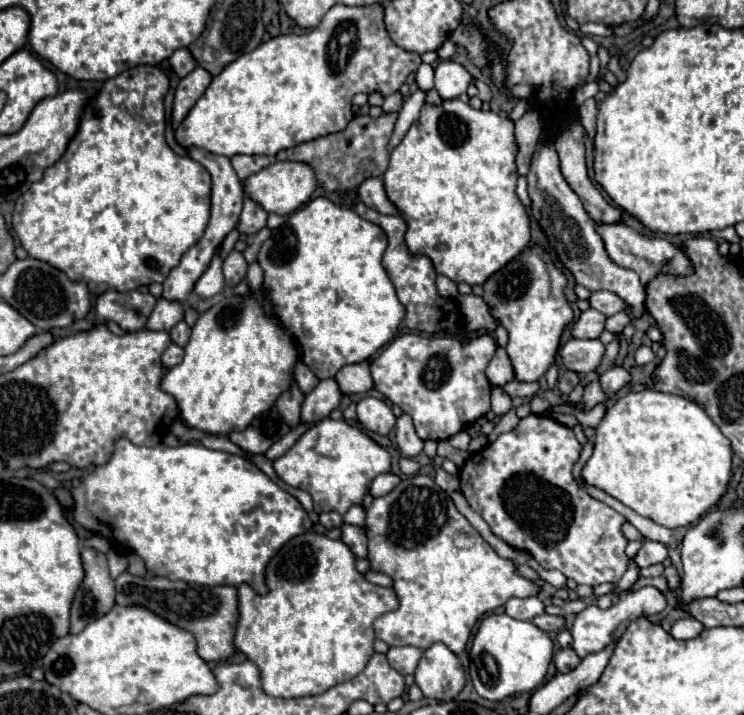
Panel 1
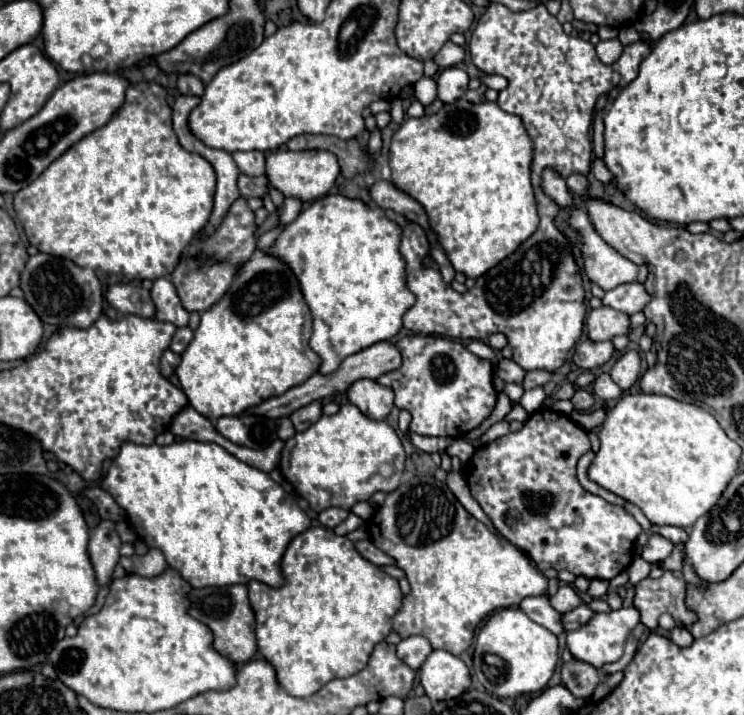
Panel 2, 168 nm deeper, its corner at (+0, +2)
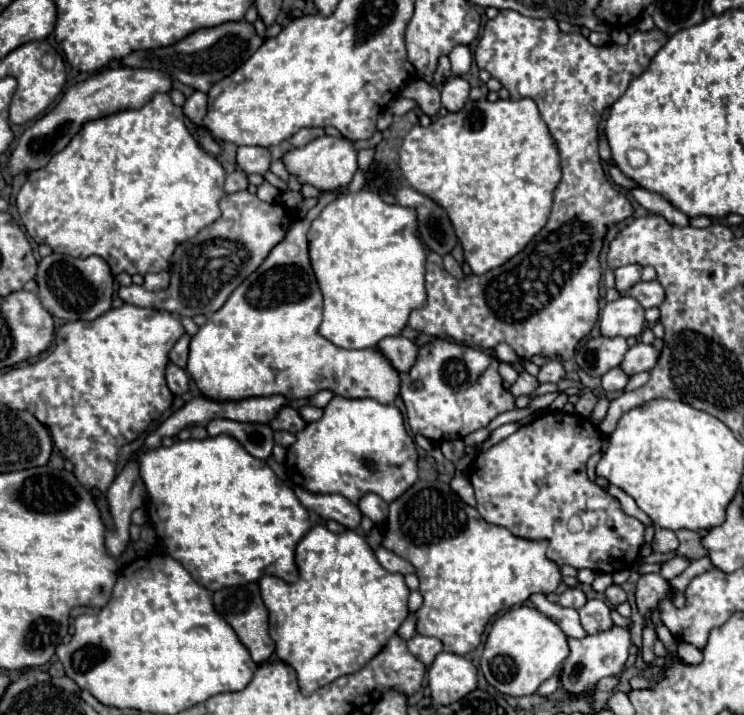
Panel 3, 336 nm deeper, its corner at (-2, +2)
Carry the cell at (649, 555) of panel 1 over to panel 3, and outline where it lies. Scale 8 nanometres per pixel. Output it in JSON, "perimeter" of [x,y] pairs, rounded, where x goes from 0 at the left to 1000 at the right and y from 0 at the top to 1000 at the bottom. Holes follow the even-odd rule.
{"perimeter":[[[882,738],[876,766],[879,766],[879,772],[903,772],[903,769],[911,766],[911,752],[909,752],[909,747],[903,741]]]}

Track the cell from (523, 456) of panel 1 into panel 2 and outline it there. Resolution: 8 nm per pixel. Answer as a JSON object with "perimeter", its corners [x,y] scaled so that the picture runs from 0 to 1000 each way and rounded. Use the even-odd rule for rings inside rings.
{"perimeter":[[[726,571],[704,590],[702,601],[683,604],[659,621],[640,627],[637,638],[624,649],[624,669],[645,710],[656,719],[672,747],[704,769],[726,797],[763,797],[785,808],[823,811],[839,800],[849,786],[849,761],[855,758],[863,736],[841,713],[817,705],[812,697],[788,688],[774,669],[774,646],[793,629],[788,601],[774,596],[763,582],[745,579]]]}

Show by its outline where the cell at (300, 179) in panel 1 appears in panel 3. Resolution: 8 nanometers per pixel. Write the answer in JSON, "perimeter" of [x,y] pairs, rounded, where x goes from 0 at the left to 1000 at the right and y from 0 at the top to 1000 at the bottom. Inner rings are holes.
{"perimeter":[[[430,190],[417,201],[411,201],[409,207],[398,207],[382,215],[379,224],[387,241],[401,246],[406,257],[419,257],[435,269],[470,257],[476,241],[481,238],[481,210],[476,207],[476,199],[468,193],[452,193],[452,190]]]}

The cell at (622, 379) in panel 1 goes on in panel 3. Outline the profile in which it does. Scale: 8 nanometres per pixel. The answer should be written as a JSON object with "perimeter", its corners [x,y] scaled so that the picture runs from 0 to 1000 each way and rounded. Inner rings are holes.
{"perimeter":[[[858,478],[855,484],[849,484],[841,492],[833,515],[844,526],[849,526],[849,523],[858,523],[858,520],[866,520],[866,517],[876,517],[882,512],[882,506],[884,506],[884,490],[876,481]]]}

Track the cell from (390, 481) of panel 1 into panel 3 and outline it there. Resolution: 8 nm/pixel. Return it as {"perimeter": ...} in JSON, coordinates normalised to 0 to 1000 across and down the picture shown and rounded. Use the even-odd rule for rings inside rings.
{"perimeter":[[[489,691],[481,702],[481,710],[489,722],[495,722],[503,733],[516,733],[522,722],[522,705],[508,691]]]}

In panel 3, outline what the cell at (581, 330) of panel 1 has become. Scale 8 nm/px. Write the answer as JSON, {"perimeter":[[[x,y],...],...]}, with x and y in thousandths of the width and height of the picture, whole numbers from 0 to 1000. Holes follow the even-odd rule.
{"perimeter":[[[833,414],[825,422],[817,422],[806,439],[806,462],[812,470],[860,470],[866,462],[866,431],[855,417]]]}

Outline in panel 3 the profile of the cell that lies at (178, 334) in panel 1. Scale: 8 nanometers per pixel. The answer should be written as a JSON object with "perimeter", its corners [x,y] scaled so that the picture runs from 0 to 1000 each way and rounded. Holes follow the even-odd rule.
{"perimeter":[[[247,467],[231,487],[228,492],[228,503],[242,512],[242,515],[250,515],[250,506],[253,506],[253,481],[255,481],[255,470]]]}

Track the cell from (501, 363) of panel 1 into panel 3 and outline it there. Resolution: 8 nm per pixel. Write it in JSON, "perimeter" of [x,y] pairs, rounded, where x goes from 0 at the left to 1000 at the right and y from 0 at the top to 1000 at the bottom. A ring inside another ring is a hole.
{"perimeter":[[[702,520],[702,523],[696,526],[696,531],[685,540],[685,548],[688,548],[691,554],[699,554],[699,551],[715,551],[723,540],[726,540],[726,534],[723,534],[715,523]]]}

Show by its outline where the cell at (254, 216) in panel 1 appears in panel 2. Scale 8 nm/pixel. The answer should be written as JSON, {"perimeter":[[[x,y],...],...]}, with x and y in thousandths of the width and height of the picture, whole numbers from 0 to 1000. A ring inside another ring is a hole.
{"perimeter":[[[323,243],[323,249],[320,249],[320,263],[323,263],[323,271],[325,271],[325,274],[355,277],[355,274],[360,271],[360,252],[358,252],[358,246],[339,249],[339,246]]]}

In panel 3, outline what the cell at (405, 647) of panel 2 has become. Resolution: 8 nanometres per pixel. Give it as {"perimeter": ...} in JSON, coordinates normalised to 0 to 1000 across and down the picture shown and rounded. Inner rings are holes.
{"perimeter":[[[559,887],[556,892],[548,895],[548,909],[573,931],[578,931],[586,920],[586,915],[594,912],[594,898],[589,892],[578,892],[578,890],[567,890]]]}

